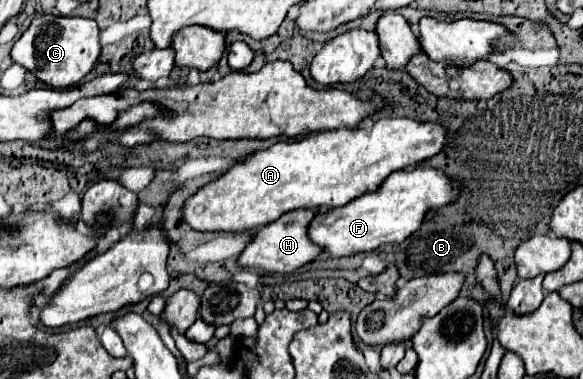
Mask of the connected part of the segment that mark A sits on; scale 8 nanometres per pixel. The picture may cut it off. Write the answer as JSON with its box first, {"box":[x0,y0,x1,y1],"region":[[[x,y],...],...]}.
{"box":[183,118,447,232],"region":[[[381,118],[371,128],[337,128],[309,134],[297,142],[277,142],[269,150],[245,156],[243,162],[235,164],[219,180],[203,186],[185,202],[183,218],[191,228],[203,232],[241,232],[271,224],[297,208],[339,208],[363,194],[377,192],[391,172],[405,170],[439,154],[445,148],[445,136],[447,128],[441,124],[411,118]]]}

